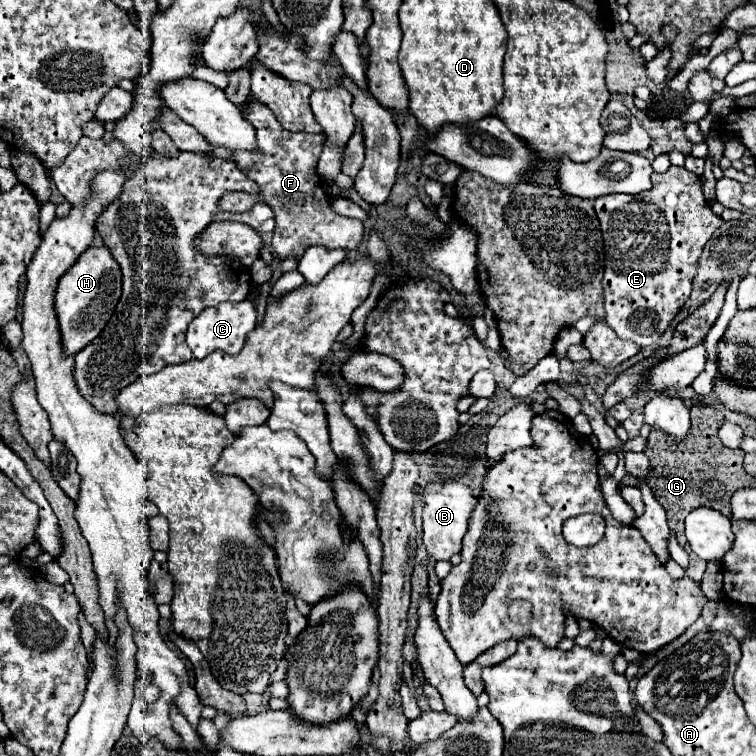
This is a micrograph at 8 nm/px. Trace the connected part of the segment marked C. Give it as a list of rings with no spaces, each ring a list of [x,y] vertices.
[[[222,302],[200,312],[188,326],[186,344],[190,346],[194,358],[204,358],[214,350],[222,350],[226,354],[238,354],[244,346],[248,332],[256,328],[256,308],[252,302]]]

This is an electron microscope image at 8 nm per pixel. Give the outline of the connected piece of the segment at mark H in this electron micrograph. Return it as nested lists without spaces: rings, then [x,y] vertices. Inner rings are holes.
[[[90,246],[76,264],[62,274],[54,294],[54,310],[60,328],[60,342],[68,356],[76,356],[84,346],[88,346],[108,324],[122,294],[122,272],[112,254],[102,246]]]

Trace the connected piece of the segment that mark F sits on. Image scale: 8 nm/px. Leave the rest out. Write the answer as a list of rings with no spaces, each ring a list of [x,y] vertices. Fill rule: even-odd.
[[[252,96],[242,106],[242,112],[256,128],[260,152],[234,152],[234,162],[248,178],[256,180],[262,200],[270,204],[276,214],[276,228],[272,240],[274,252],[280,258],[300,258],[310,246],[356,250],[364,238],[362,222],[356,218],[338,216],[332,210],[330,196],[320,184],[320,176],[316,174],[324,136],[284,130],[280,122],[272,116],[272,112],[268,112],[268,108],[264,108],[264,104],[260,104]]]

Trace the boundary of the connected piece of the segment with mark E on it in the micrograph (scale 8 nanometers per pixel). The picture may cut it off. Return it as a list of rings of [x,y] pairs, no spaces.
[[[670,166],[664,174],[652,174],[652,190],[636,196],[628,194],[606,194],[594,200],[594,210],[600,220],[606,266],[604,266],[604,322],[626,340],[640,346],[652,346],[676,318],[684,302],[692,292],[692,278],[696,276],[698,258],[710,240],[710,236],[722,226],[722,218],[710,210],[702,194],[700,178],[686,170]]]

